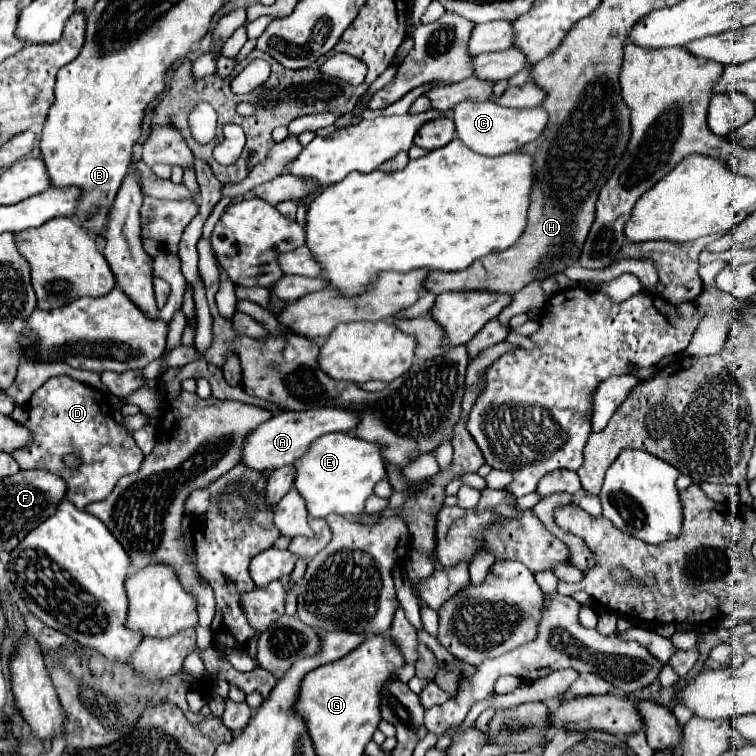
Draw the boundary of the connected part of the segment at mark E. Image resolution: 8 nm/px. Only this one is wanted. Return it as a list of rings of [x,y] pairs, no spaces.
[[[327,433],[295,463],[295,489],[305,499],[309,517],[327,517],[329,513],[355,517],[365,511],[365,501],[377,481],[387,473],[387,461],[379,445],[357,439],[351,433]]]

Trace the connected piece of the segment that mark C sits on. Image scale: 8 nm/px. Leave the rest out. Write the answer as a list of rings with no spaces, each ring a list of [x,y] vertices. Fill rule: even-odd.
[[[463,101],[463,103],[455,105],[453,115],[455,115],[457,137],[471,151],[475,151],[479,155],[489,155],[489,157],[519,151],[525,143],[535,141],[547,125],[547,111],[543,107],[509,109],[509,107],[501,107],[497,103],[491,103],[491,101],[483,101],[483,103]]]

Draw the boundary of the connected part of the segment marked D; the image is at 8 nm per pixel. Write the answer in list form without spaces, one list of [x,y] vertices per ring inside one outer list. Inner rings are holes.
[[[67,375],[45,381],[31,395],[27,413],[29,419],[23,425],[31,431],[35,441],[31,441],[29,447],[11,453],[13,459],[21,469],[45,469],[65,479],[67,499],[77,509],[85,509],[89,503],[105,499],[123,475],[135,473],[141,467],[145,455],[133,437],[113,421],[107,397],[81,381]],[[67,453],[79,457],[81,465],[77,469],[65,465],[63,457]]]

